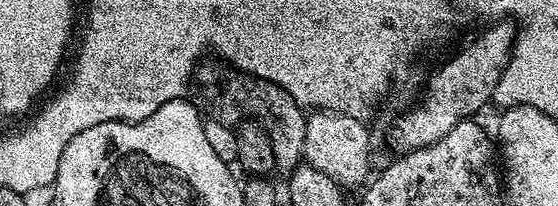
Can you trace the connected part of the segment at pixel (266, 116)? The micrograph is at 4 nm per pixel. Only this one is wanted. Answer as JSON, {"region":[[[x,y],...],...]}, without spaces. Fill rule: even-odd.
{"region":[[[216,64],[220,66],[204,66],[197,65],[194,71],[194,81],[191,83],[190,90],[194,95],[194,101],[201,113],[207,116],[211,121],[218,124],[226,124],[233,128],[240,125],[241,122],[247,120],[255,122],[257,126],[263,128],[266,136],[270,140],[270,144],[274,148],[274,156],[276,157],[276,170],[282,172],[291,172],[301,163],[304,157],[303,138],[306,136],[306,114],[298,103],[294,100],[294,96],[290,96],[290,92],[286,92],[278,84],[274,84],[270,80],[262,80],[256,78],[252,74],[244,74],[241,70],[235,69],[227,64]]]}

